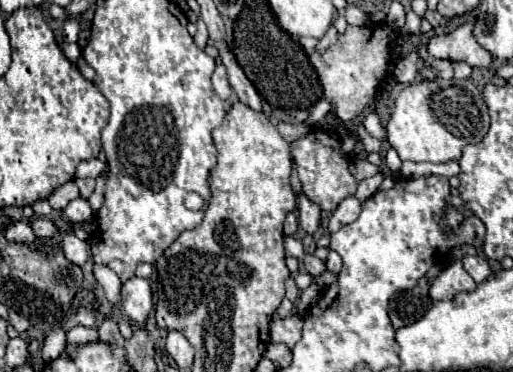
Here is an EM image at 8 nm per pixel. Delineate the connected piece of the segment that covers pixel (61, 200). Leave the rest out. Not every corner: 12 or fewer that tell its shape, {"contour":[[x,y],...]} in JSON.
{"contour":[[74,181],[60,185],[48,197],[52,209],[62,211],[80,197]]}

